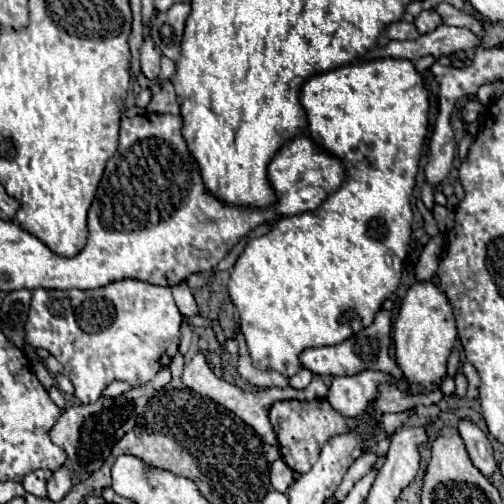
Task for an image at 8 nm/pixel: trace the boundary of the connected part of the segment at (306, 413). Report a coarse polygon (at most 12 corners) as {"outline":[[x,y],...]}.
{"outline":[[324,398],[276,402],[282,460],[308,472],[328,438],[348,432]]}

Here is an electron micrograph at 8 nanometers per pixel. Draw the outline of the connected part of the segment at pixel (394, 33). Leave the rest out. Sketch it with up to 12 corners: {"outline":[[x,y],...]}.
{"outline":[[406,20],[386,26],[390,40],[414,40],[418,30]]}

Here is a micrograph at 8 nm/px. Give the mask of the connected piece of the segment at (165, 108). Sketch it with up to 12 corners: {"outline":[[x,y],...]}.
{"outline":[[170,82],[152,94],[146,110],[154,114],[180,114]]}

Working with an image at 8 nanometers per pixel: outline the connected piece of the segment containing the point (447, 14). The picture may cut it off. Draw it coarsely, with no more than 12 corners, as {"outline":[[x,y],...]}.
{"outline":[[438,4],[434,10],[444,24],[472,30],[482,44],[486,32],[476,16],[454,6]]}

